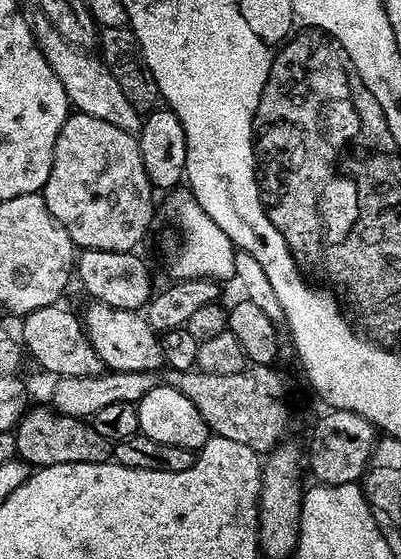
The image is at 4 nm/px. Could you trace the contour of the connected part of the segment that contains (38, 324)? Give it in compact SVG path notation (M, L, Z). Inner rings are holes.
M55 303L23 316L21 324L24 325L21 326L20 332L18 331L19 339L26 347L27 353L29 350L33 358L52 375L52 378L99 376L106 367L102 358L98 356L98 350L90 346L90 338L86 338L81 317L77 313L75 316L68 308L60 307L59 303Z

